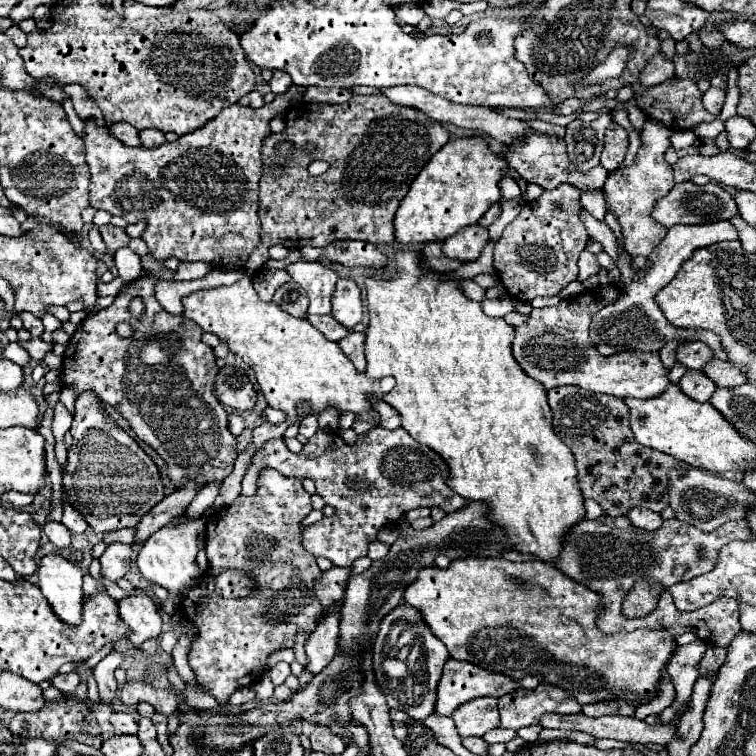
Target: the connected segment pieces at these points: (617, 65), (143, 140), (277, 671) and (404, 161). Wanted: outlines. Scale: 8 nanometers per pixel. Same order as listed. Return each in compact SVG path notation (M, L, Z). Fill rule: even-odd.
M616 47L616 49L608 55L608 59L606 59L602 65L598 65L598 67L584 79L584 85L602 83L602 81L606 81L606 79L610 79L610 77L622 75L622 71L624 71L624 67L626 67L626 59L630 57L630 53L632 53L632 49L628 49L628 47Z
M140 131L140 145L142 147L160 147L166 139L164 139L164 133L160 131Z
M278 663L278 665L270 671L270 679L272 679L274 685L282 685L288 675L290 675L290 665L288 665L288 663Z
M354 95L350 101L346 103L340 103L340 105L322 105L322 103L298 103L294 107L290 107L286 111L286 129L282 133L274 133L270 135L264 145L262 145L262 159L264 159L264 175L260 179L260 207L258 207L258 217L260 217L260 225L262 225L262 243L258 245L258 251L252 251L250 259L246 261L246 275L252 275L254 271L258 271L266 261L268 261L268 247L270 245L284 245L286 249L302 249L306 245L312 245L312 247L326 247L334 241L344 241L344 239L360 239L360 241L366 241L366 243L374 243L374 245L392 245L394 243L394 213L402 201L402 197L408 193L410 189L410 183L416 179L416 175L420 173L420 169L430 161L430 157L442 149L446 143L448 143L448 131L438 123L438 121L432 121L432 119L426 119L426 115L422 111L416 111L412 107L398 107L394 103L390 103L384 95ZM280 143L292 143L294 149L290 155L278 155L278 145ZM304 143L314 143L316 145L316 151L314 155L306 155L302 153L302 145ZM312 161L326 161L330 167L326 173L318 175L318 177L312 177L308 173L308 165Z

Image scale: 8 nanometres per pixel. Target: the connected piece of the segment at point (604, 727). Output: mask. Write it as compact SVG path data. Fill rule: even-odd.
M546 713L540 719L542 727L548 729L570 729L570 731L582 731L588 733L596 739L606 737L606 739L616 739L622 743L640 743L640 745L648 745L648 743L658 743L658 745L668 745L670 741L676 739L676 727L672 727L670 723L664 725L648 725L646 721L640 721L636 717L620 717L620 715L606 715L606 717L588 717L588 715L558 715L558 713Z

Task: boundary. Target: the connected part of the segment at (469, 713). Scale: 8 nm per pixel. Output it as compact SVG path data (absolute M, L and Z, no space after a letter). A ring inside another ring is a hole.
M478 697L460 705L452 719L460 737L482 737L486 731L496 729L500 715L494 697Z

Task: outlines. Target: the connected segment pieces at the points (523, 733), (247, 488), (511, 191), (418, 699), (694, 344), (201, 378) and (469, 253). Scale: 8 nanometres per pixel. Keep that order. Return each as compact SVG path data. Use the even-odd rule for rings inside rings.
M530 725L522 727L517 731L517 735L523 738L527 743L536 742L539 738L539 734L543 728L537 725Z
M376 427L366 435L358 435L352 445L344 443L338 433L316 431L300 453L290 453L282 439L270 439L254 455L250 469L242 479L242 495L256 495L256 479L262 469L276 469L282 475L314 479L318 495L326 505L336 509L336 525L332 525L332 517L324 517L306 527L302 531L302 547L312 555L330 559L338 567L350 567L358 557L364 557L368 543L376 539L378 531L386 525L396 525L410 509L438 505L452 513L468 503L446 485L444 475L448 473L448 467L442 457L430 447L416 443L402 429L388 431Z
M504 175L498 185L500 185L500 191L502 191L504 199L514 199L514 197L520 195L520 187L518 187L518 183L510 175Z
M404 603L396 609L392 609L386 619L380 625L374 649L372 649L372 671L376 675L376 683L382 689L386 703L390 709L406 711L412 719L426 719L428 715L434 713L434 699L436 699L436 687L438 679L442 677L442 667L448 661L448 651L446 647L434 639L432 631L428 625L422 621L420 611L414 607L406 607ZM414 653L418 655L412 667L408 665L408 655ZM400 663L406 663L400 665ZM400 671L410 671L408 675L398 675Z
M690 341L680 343L676 349L676 361L680 365L686 365L688 369L702 369L712 357L712 351L702 341Z
M138 277L128 283L126 289L122 287L122 291L108 309L96 313L94 317L86 317L78 325L74 337L66 345L64 367L60 373L62 387L74 387L76 397L82 391L90 389L98 395L100 401L112 405L130 423L132 431L166 461L168 477L176 489L182 489L186 485L186 477L198 483L198 487L204 487L214 481L220 483L232 471L238 455L236 437L228 431L228 413L214 395L214 383L218 373L216 357L212 349L202 343L202 333L204 331L194 321L186 321L184 317L172 317L160 307L160 303L154 299L152 277ZM134 297L140 297L144 301L142 317L130 315L130 301ZM120 321L126 321L136 329L132 339L122 339L116 335L116 325Z
M472 225L472 227L458 231L458 235L452 235L450 239L446 239L442 243L442 253L462 263L476 261L482 253L482 247L488 243L488 239L490 239L488 229L480 225Z

